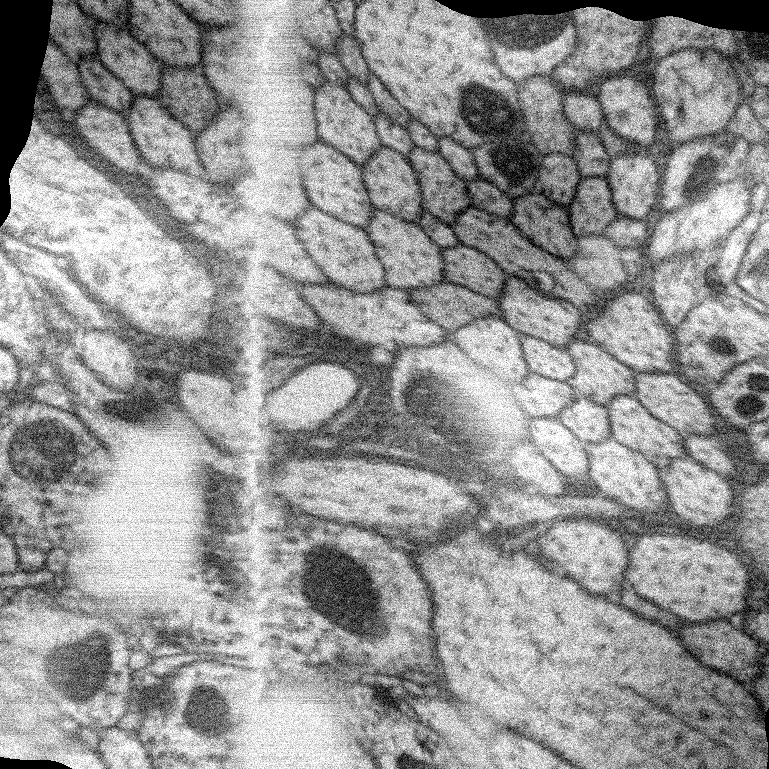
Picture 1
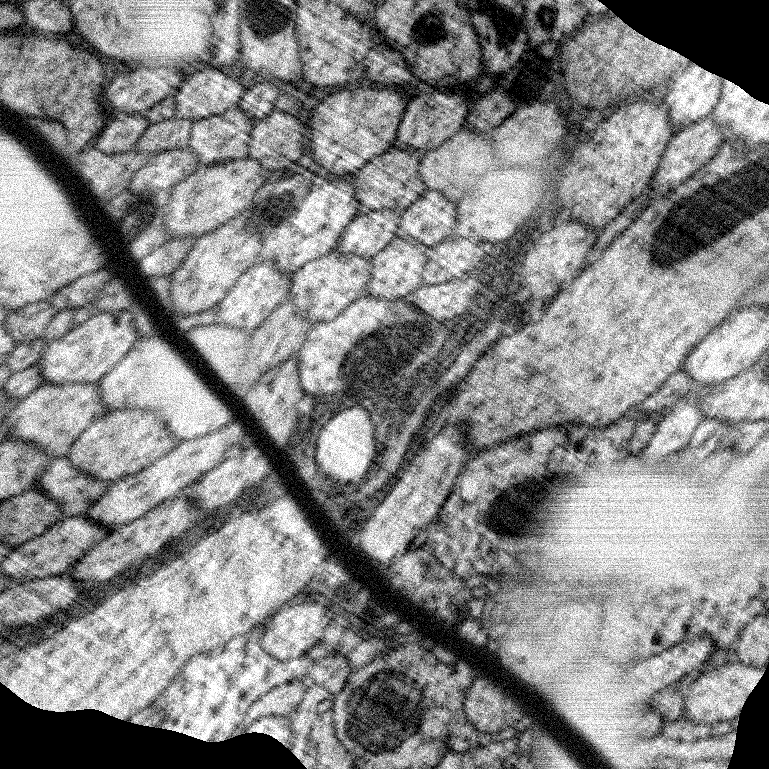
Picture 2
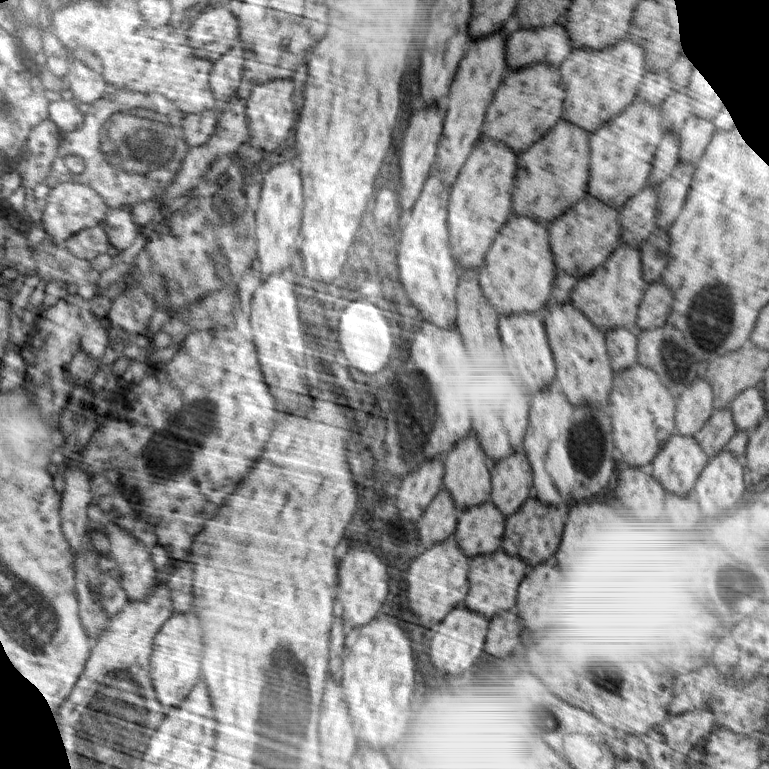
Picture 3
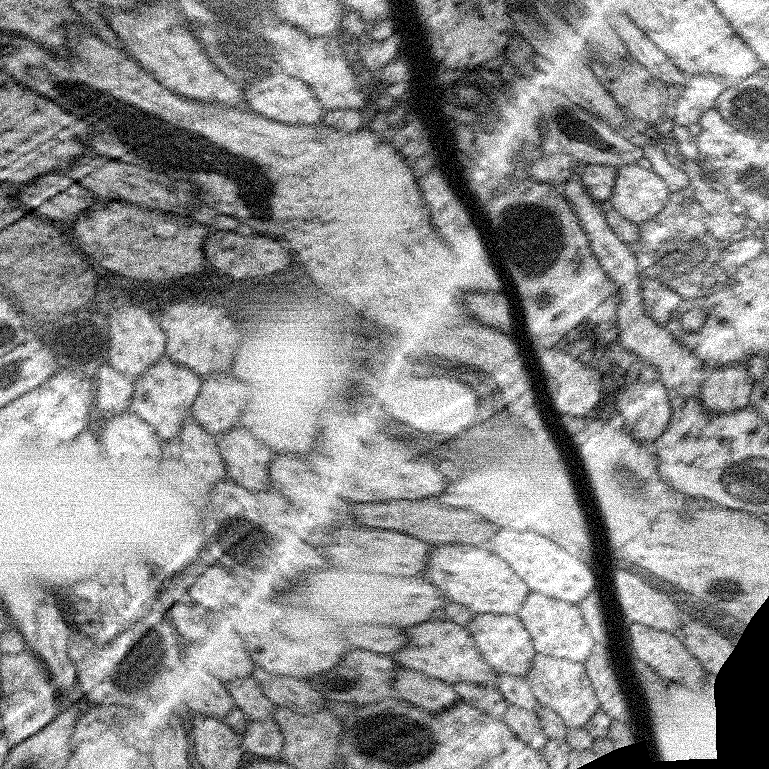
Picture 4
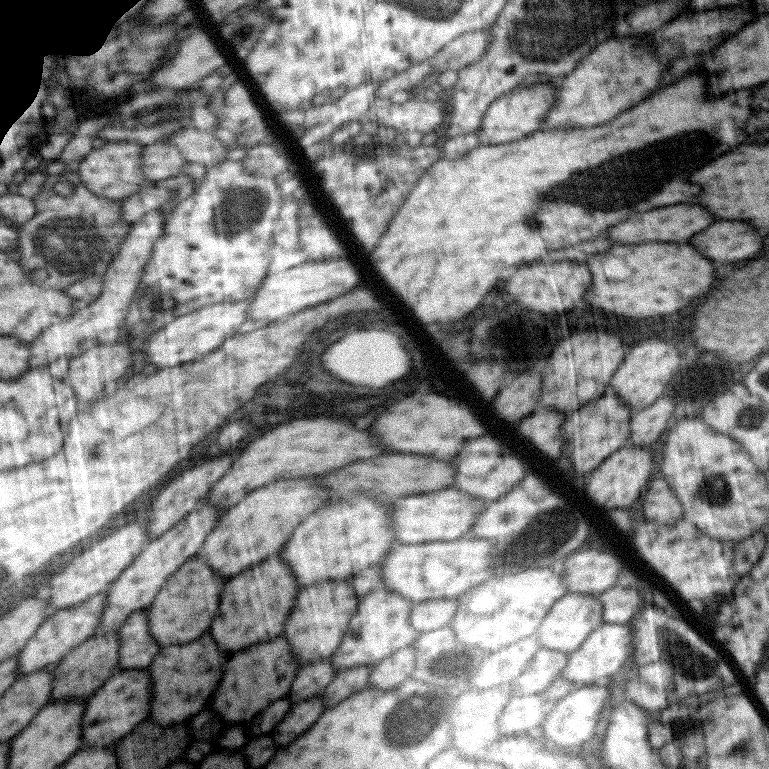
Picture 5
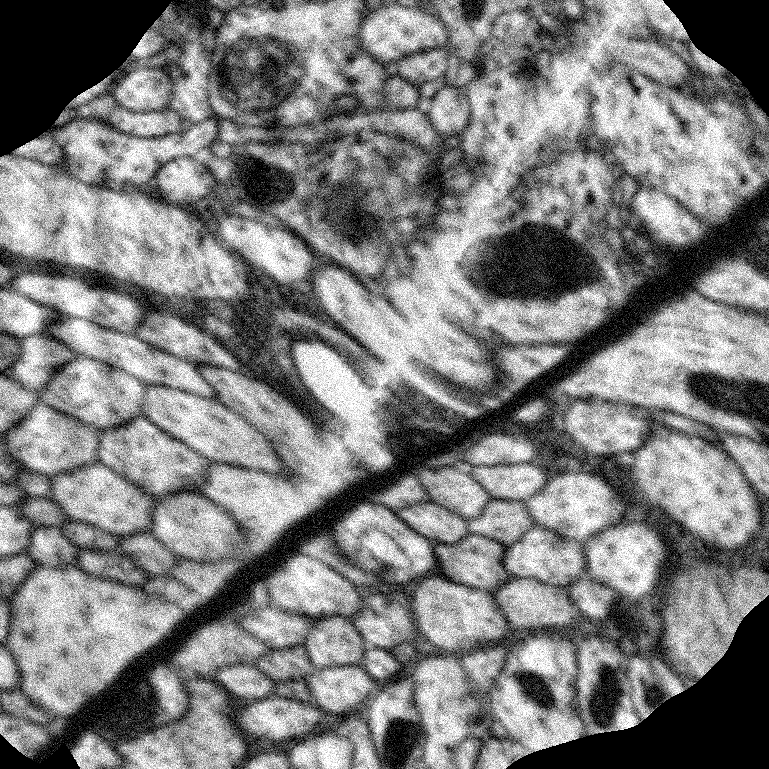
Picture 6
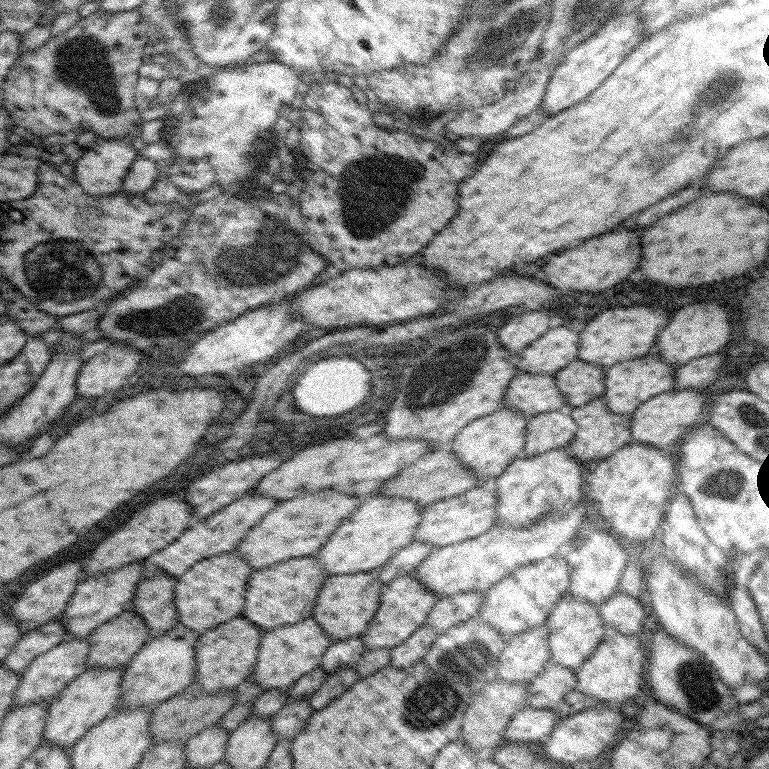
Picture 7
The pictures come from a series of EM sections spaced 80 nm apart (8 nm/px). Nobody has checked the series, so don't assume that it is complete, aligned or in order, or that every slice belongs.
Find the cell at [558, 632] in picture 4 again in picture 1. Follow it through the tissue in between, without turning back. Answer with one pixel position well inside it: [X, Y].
[334, 183]

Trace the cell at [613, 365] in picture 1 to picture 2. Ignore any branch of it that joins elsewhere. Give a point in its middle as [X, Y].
[390, 181]

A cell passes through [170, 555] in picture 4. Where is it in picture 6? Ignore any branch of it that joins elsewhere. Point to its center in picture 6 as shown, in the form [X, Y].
[455, 616]

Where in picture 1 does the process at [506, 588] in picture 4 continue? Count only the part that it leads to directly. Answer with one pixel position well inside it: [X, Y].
[412, 259]

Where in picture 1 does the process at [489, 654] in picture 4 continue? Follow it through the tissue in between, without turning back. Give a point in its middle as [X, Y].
[392, 187]

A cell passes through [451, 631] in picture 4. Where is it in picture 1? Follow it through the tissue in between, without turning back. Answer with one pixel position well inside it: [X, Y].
[443, 194]

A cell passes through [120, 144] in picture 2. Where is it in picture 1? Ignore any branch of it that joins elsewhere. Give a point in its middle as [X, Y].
[582, 111]

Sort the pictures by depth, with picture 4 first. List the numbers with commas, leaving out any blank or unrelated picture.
4, 5, 3, 2, 6, 7, 1

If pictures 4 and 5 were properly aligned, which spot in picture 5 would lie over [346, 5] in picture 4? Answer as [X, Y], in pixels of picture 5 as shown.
[453, 42]

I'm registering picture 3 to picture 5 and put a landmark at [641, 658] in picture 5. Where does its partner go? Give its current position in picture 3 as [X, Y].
[742, 511]

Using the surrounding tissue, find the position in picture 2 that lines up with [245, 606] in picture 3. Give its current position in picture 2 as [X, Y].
[634, 339]

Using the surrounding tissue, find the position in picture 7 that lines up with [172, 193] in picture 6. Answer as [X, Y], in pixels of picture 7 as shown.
[104, 397]

